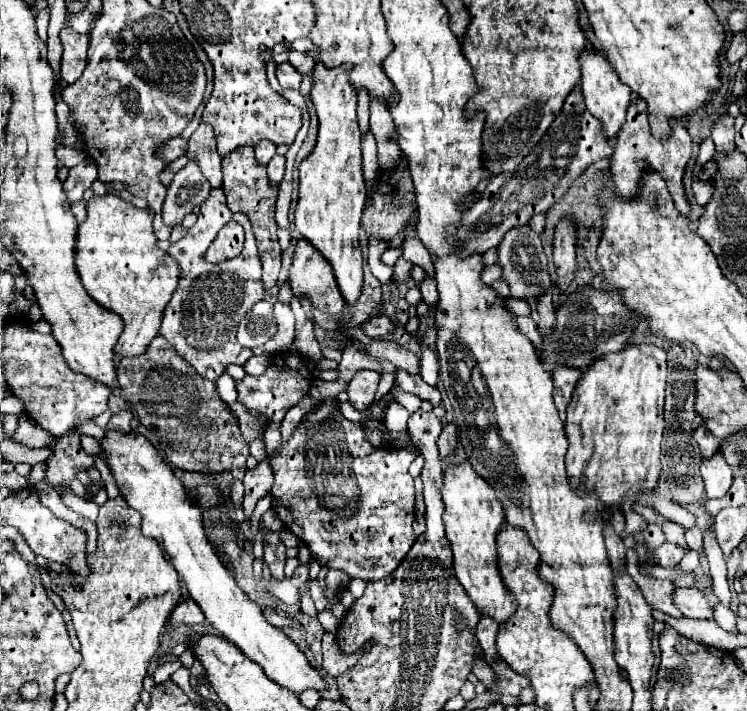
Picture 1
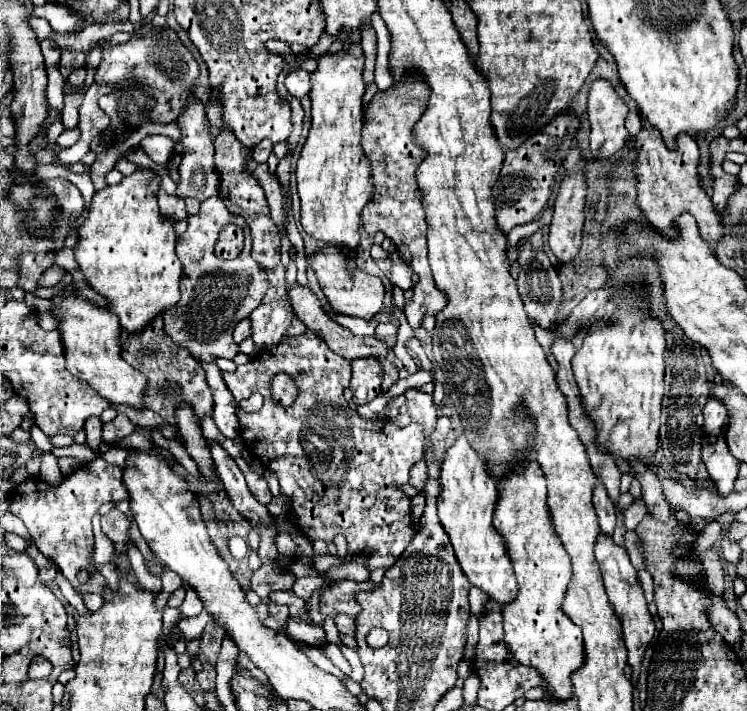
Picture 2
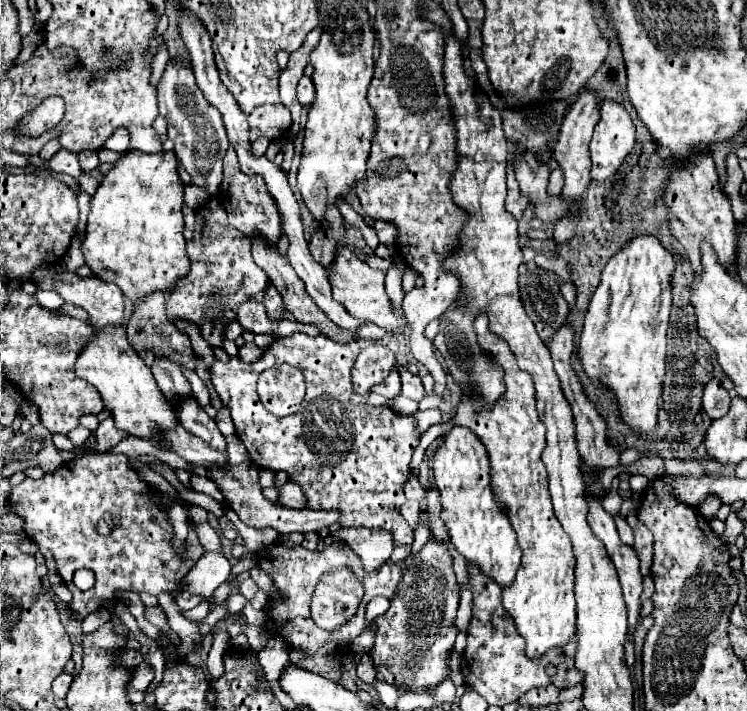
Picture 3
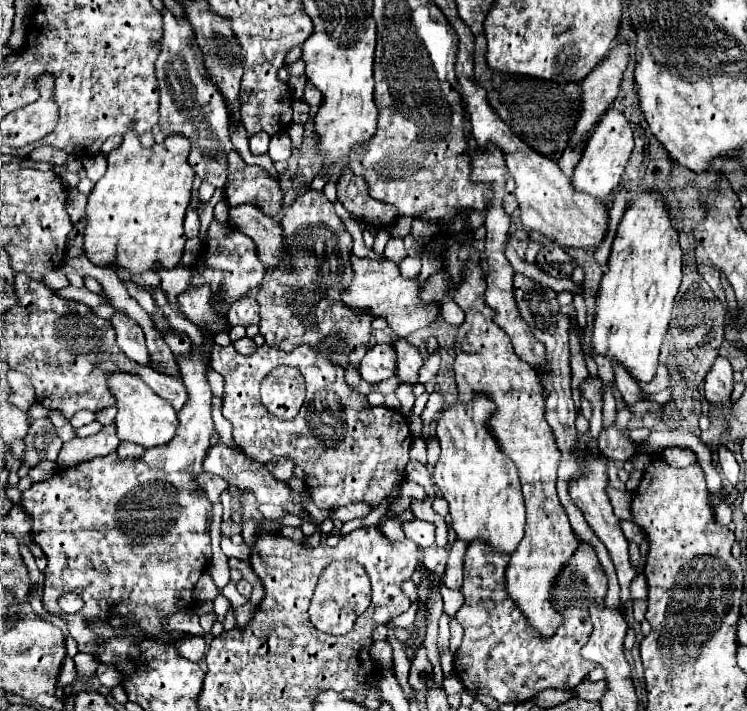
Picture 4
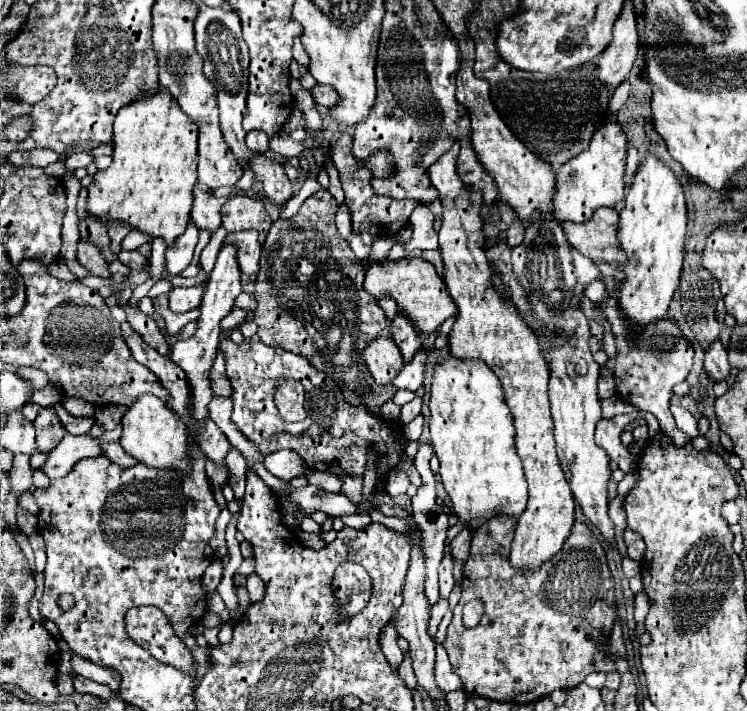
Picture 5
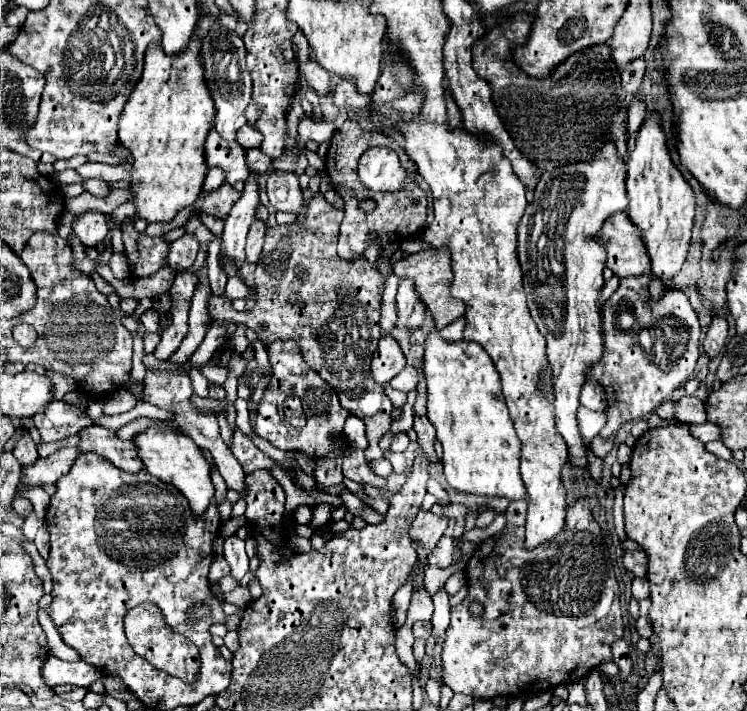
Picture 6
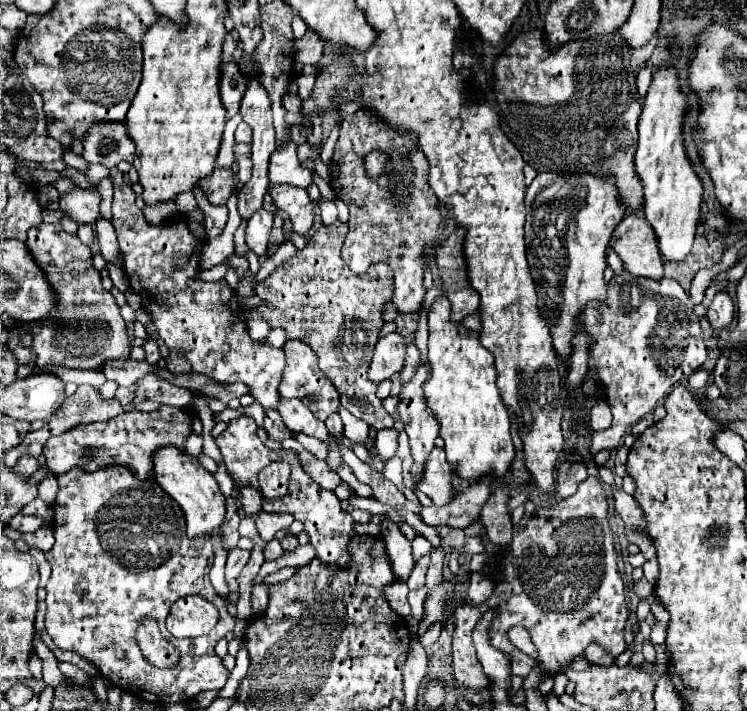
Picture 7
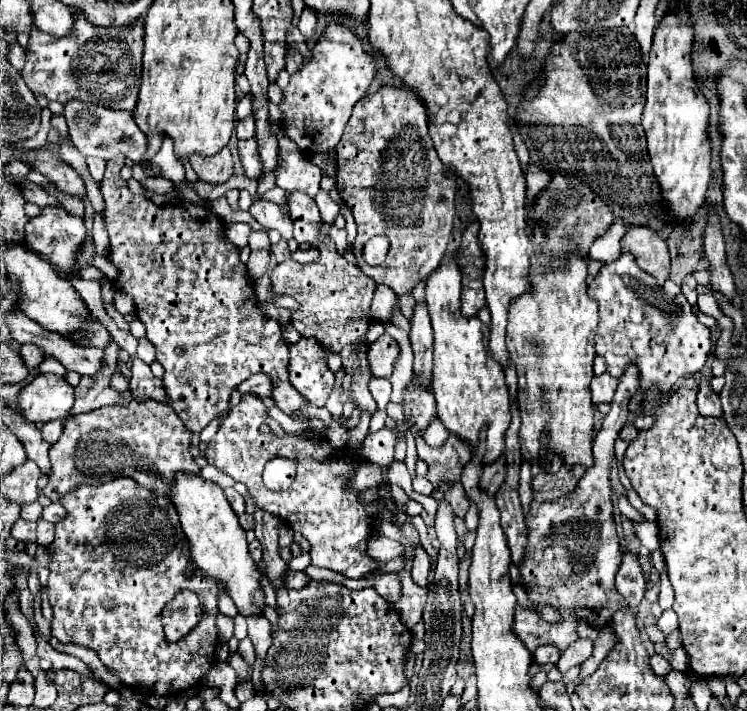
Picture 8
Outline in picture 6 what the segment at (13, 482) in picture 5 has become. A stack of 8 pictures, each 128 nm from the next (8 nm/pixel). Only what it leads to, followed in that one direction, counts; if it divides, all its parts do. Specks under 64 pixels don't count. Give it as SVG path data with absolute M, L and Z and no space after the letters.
M24 486L22 496L30 500L30 504L34 506L34 512L38 514L38 518L44 518L44 516L46 516L46 508L48 508L50 496L46 494L44 488L40 488L40 486L32 486L32 488L28 486L28 488L26 488L26 486Z

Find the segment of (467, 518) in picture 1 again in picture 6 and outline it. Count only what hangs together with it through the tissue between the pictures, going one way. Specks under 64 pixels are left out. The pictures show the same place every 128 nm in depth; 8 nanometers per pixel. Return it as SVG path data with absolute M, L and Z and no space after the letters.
M434 330L426 340L424 354L424 374L428 382L428 420L436 430L436 438L444 448L442 466L448 484L456 492L476 494L476 496L504 496L508 500L522 500L526 496L526 486L520 476L520 440L514 432L514 424L508 416L508 408L502 396L500 376L482 346L470 342L450 344L442 340L440 332Z

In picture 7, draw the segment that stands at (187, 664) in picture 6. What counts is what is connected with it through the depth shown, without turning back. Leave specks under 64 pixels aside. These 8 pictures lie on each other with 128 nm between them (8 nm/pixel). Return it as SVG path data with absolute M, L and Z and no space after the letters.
M146 616L136 628L136 644L142 656L156 668L174 668L180 660L180 652L160 634L152 616Z

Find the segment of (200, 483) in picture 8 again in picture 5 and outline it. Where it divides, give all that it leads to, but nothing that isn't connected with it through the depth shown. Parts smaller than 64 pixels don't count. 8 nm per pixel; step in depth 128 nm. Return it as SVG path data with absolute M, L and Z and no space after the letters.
M152 394L138 396L130 404L130 408L124 412L120 426L122 426L120 444L138 462L144 462L152 468L178 468L178 470L190 468L190 458L186 456L186 452L188 452L186 424L160 398L156 398Z

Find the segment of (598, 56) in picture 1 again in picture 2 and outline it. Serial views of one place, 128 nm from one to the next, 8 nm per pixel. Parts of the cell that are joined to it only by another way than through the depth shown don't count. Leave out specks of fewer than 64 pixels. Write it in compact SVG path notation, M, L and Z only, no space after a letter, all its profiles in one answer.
M604 78L594 80L590 86L590 92L588 92L588 118L590 118L590 126L592 126L590 150L596 158L612 158L616 152L620 152L628 144L630 134L624 128L626 116L628 116L628 104L614 90L614 86Z

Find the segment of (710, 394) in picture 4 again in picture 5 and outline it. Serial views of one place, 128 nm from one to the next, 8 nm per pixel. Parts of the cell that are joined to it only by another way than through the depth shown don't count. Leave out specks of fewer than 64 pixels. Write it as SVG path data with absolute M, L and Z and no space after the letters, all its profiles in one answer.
M716 340L710 350L704 356L704 370L708 374L710 380L720 382L726 380L730 376L730 364L728 364L728 352L726 348L720 344L720 340Z

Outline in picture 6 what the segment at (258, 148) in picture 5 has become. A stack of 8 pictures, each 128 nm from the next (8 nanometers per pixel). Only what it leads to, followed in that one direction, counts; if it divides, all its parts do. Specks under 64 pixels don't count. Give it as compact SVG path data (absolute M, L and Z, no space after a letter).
M250 124L242 126L238 130L238 144L242 148L254 148L254 146L260 146L262 144L262 134L258 130L254 130Z

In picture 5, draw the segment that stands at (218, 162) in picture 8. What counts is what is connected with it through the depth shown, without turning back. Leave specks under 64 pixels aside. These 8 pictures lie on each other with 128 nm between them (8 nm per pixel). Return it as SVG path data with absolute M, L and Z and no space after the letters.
M232 196L222 206L222 226L228 232L256 230L256 232L260 232L260 242L264 244L270 224L272 224L272 220L270 220L270 214L266 212L262 200L252 200L246 196Z

